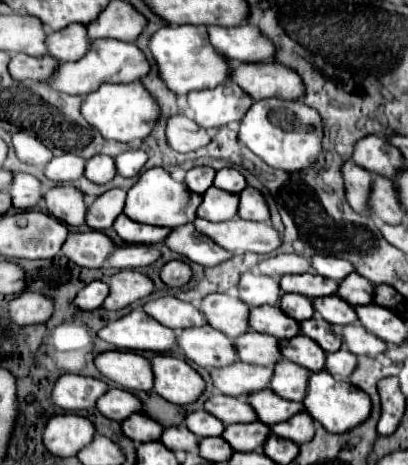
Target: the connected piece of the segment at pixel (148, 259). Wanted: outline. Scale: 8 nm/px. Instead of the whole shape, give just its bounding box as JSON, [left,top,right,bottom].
[108,245,162,269]

